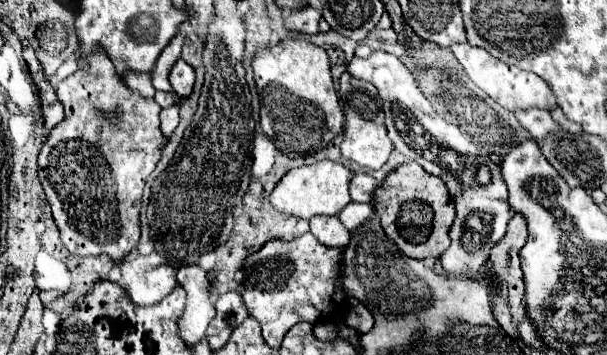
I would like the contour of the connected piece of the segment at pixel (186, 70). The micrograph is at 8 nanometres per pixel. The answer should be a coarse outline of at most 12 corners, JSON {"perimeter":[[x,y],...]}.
{"perimeter":[[178,59],[170,71],[170,83],[188,99],[194,89],[194,69]]}

